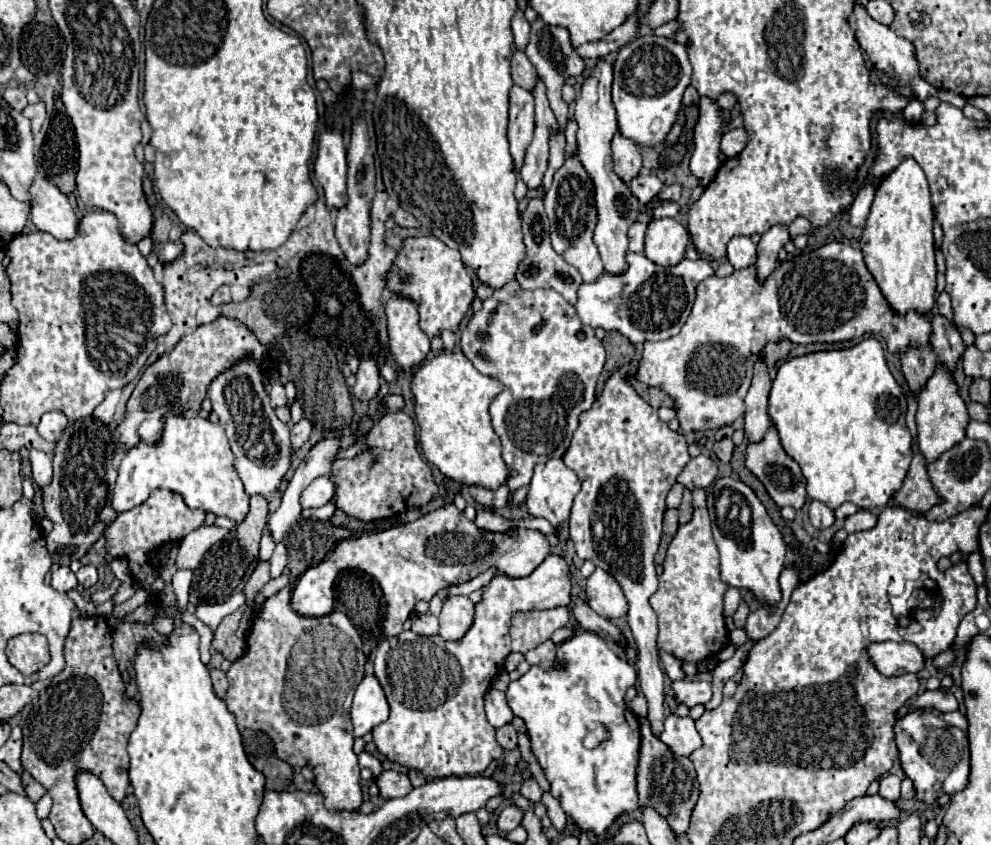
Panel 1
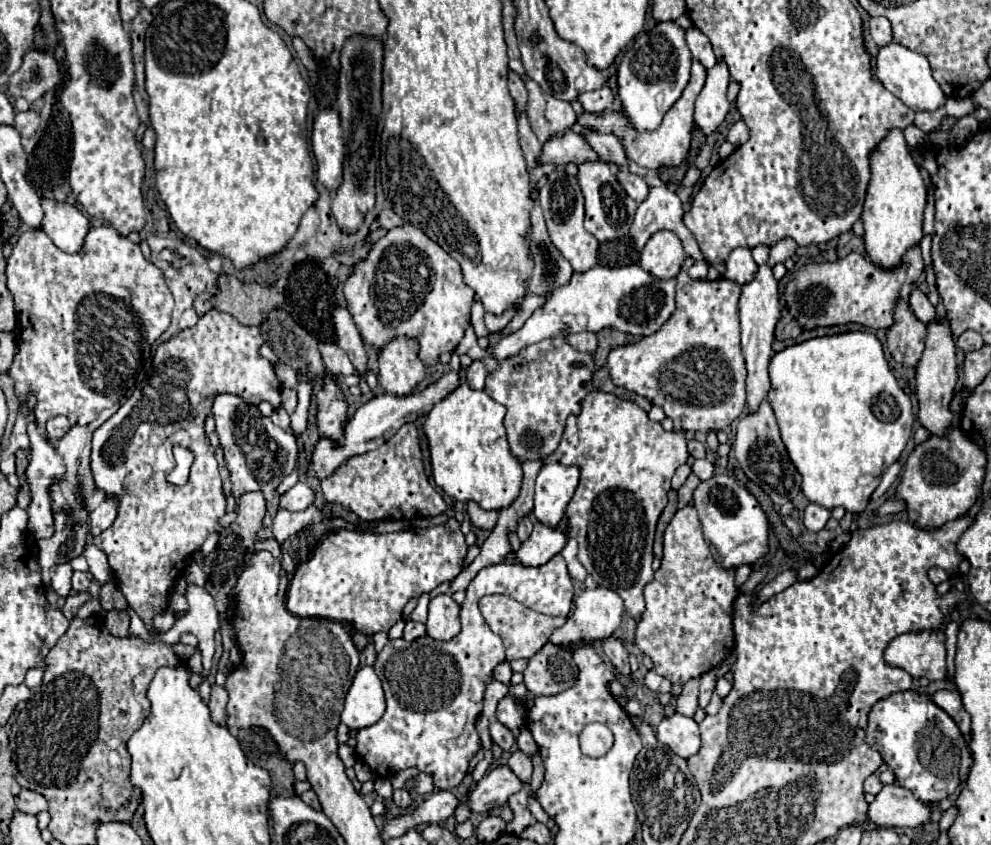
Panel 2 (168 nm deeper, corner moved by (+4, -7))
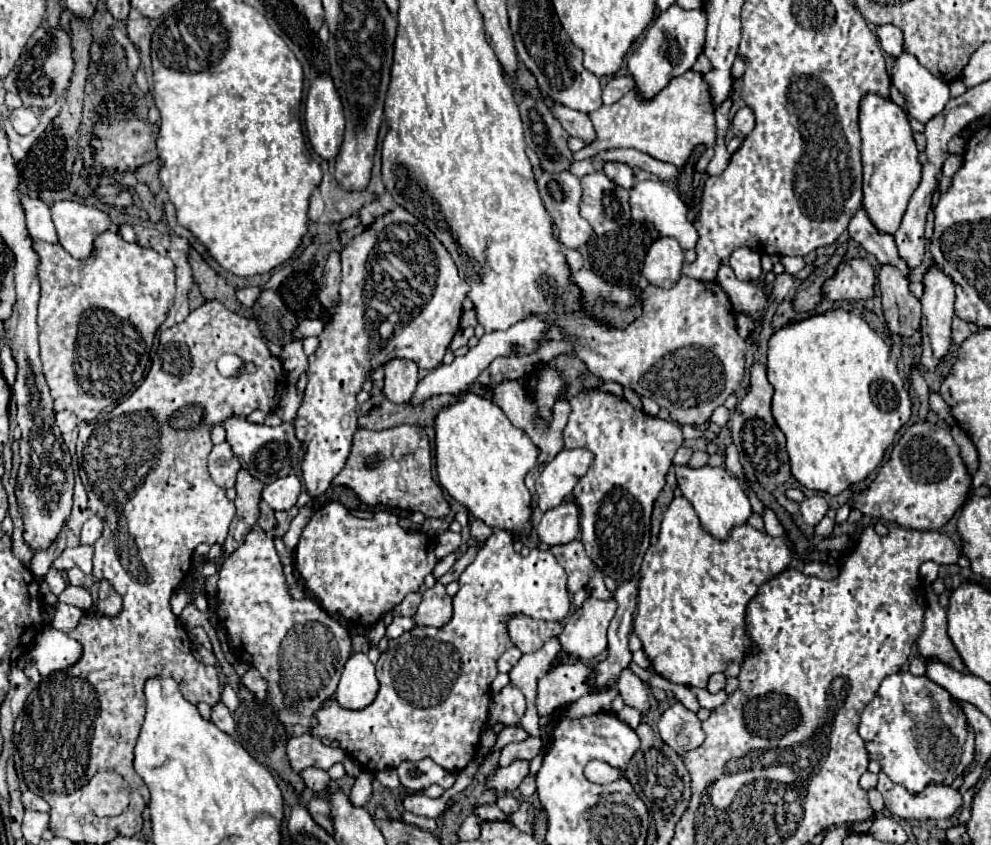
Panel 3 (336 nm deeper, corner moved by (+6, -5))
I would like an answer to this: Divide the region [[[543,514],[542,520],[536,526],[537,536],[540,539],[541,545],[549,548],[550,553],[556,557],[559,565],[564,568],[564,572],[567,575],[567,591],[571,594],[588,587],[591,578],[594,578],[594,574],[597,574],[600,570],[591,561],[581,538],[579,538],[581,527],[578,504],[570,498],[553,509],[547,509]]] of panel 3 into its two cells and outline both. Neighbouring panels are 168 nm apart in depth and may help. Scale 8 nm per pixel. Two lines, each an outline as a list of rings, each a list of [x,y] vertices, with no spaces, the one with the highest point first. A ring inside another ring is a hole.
[[[572,498],[553,509],[543,512],[542,520],[536,526],[541,545],[550,548],[563,545],[579,538],[581,534],[580,511]]]
[[[581,538],[563,545],[554,545],[549,550],[556,557],[559,565],[564,568],[567,575],[566,588],[569,594],[588,587],[591,578],[594,578],[594,574],[600,571],[588,556]]]

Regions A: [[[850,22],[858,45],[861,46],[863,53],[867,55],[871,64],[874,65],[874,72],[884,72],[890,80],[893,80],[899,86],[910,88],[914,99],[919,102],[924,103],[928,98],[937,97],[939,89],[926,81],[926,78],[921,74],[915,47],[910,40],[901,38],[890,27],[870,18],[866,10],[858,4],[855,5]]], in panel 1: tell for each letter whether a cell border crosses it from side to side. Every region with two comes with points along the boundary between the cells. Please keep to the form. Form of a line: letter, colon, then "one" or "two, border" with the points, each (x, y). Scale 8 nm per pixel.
A: one

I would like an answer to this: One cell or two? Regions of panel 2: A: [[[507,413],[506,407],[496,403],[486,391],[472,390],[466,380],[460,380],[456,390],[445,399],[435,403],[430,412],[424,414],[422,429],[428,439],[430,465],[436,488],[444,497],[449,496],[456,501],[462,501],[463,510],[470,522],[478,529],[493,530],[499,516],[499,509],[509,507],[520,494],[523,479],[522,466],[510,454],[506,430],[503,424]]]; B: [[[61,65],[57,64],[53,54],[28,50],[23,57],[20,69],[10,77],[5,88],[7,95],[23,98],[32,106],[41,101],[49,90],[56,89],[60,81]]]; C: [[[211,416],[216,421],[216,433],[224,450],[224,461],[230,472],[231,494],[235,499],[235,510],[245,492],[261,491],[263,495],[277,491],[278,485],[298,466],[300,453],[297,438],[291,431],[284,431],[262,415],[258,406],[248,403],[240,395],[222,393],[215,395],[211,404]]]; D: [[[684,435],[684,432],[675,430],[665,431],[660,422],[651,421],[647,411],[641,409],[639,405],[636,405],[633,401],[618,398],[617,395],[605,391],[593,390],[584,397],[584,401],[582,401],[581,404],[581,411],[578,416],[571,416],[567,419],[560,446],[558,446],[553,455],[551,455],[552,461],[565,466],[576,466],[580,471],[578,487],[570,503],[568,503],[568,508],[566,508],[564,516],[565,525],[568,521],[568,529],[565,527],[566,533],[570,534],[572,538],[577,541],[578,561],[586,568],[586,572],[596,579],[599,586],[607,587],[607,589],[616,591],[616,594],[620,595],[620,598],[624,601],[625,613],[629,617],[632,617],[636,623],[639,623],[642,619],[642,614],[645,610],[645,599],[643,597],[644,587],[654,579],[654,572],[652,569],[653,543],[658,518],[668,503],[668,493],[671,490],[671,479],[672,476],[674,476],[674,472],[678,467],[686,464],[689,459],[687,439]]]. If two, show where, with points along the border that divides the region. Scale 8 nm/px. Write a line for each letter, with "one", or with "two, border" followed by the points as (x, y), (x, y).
A: two, border (463, 503), (473, 500), (484, 509), (498, 510)
B: one
C: one
D: one

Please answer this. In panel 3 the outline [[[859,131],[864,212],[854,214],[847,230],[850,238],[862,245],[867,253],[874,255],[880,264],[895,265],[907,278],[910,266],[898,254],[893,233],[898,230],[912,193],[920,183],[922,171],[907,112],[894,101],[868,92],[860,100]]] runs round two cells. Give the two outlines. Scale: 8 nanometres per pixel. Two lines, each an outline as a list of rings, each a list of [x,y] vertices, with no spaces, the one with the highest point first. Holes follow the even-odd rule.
[[[868,92],[860,100],[859,131],[863,166],[862,209],[878,232],[896,233],[912,193],[920,183],[922,171],[907,112],[894,101]]]
[[[864,212],[854,214],[847,227],[849,236],[864,247],[867,253],[876,257],[880,264],[892,264],[904,276],[909,277],[910,266],[903,261],[897,251],[897,242],[893,234],[878,232],[869,215]]]

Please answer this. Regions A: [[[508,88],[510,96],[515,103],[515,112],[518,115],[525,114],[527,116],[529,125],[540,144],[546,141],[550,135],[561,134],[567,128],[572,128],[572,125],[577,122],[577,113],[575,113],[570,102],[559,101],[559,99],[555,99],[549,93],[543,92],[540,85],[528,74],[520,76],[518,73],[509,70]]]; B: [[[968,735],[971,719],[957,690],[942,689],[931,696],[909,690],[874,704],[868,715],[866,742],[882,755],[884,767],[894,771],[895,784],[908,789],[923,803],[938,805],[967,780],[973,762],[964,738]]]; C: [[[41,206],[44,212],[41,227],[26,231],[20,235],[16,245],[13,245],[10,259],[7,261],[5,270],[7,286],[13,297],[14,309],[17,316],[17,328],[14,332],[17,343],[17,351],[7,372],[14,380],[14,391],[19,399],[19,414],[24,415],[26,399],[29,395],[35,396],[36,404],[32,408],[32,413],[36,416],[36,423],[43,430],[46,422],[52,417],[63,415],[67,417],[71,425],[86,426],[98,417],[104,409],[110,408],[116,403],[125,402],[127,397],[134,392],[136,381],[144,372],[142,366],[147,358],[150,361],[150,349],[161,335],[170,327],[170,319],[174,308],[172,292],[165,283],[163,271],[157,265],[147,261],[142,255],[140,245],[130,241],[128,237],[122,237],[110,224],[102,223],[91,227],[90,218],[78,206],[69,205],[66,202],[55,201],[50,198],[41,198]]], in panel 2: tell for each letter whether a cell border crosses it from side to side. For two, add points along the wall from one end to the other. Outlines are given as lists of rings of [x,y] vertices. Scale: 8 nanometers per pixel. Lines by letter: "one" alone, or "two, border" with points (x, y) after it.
A: two, border (521, 76), (527, 93), (526, 114)
B: two, border (930, 696), (929, 698), (953, 720), (964, 735)
C: two, border (91, 227), (85, 234), (80, 248), (73, 253), (59, 248), (38, 229)

